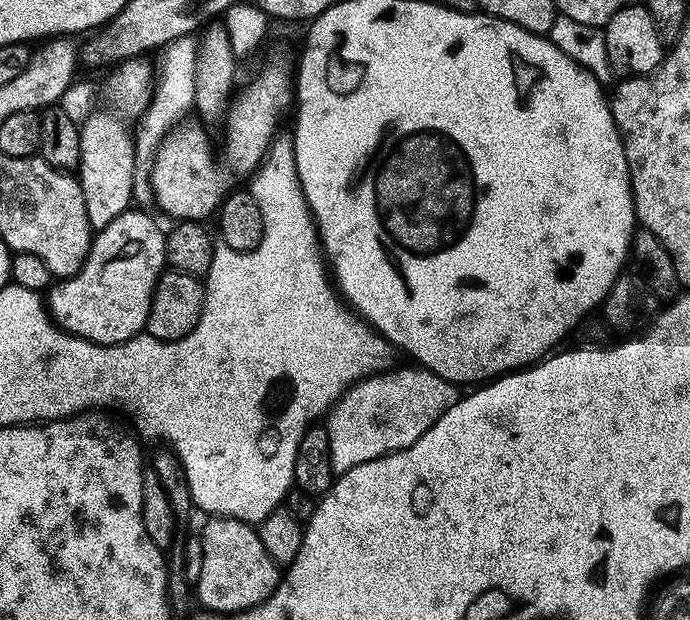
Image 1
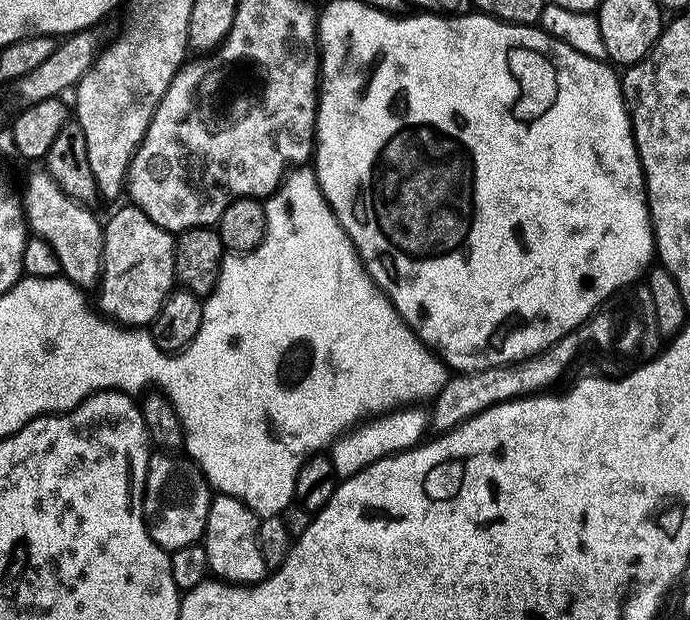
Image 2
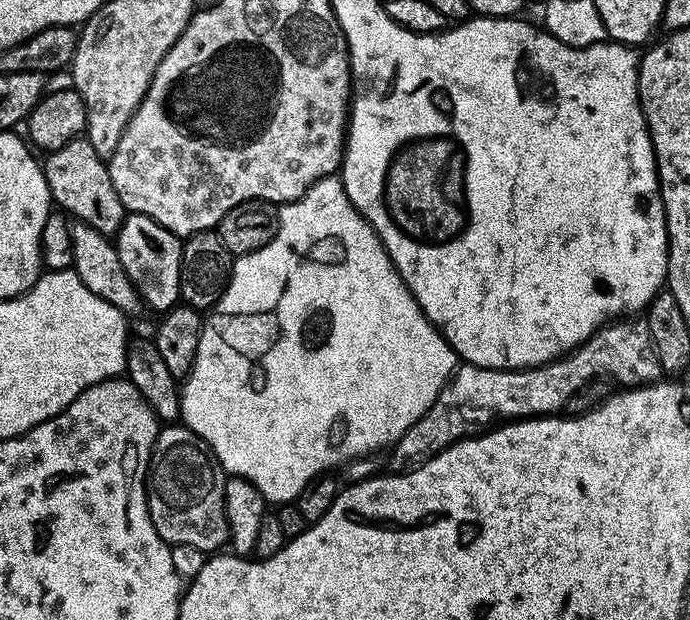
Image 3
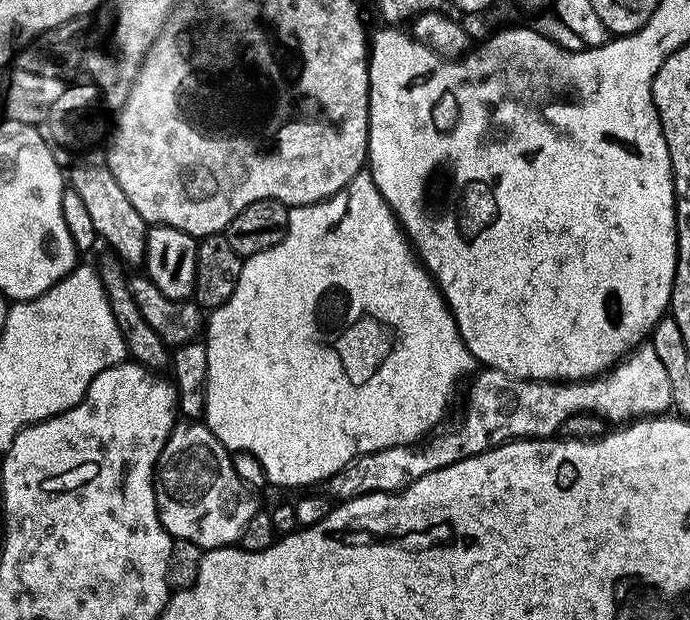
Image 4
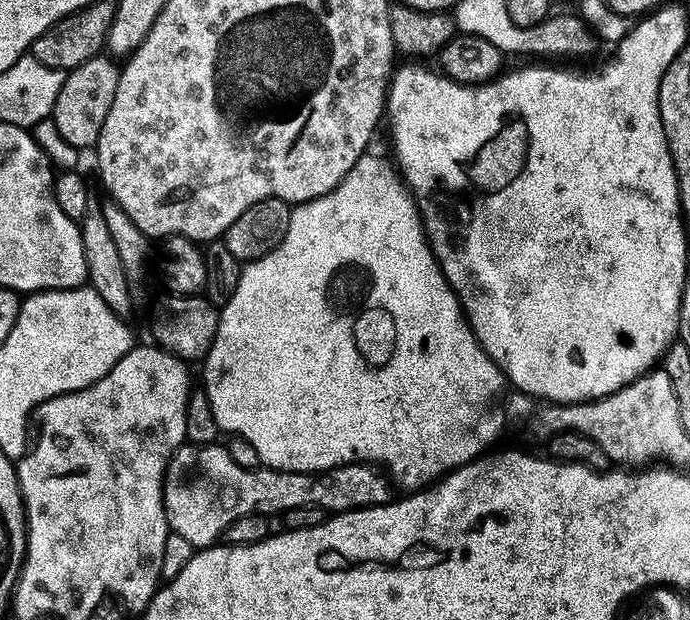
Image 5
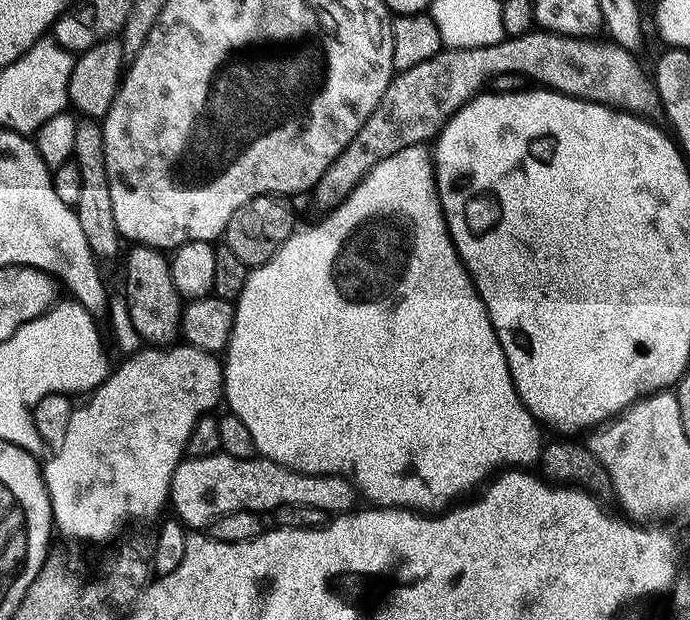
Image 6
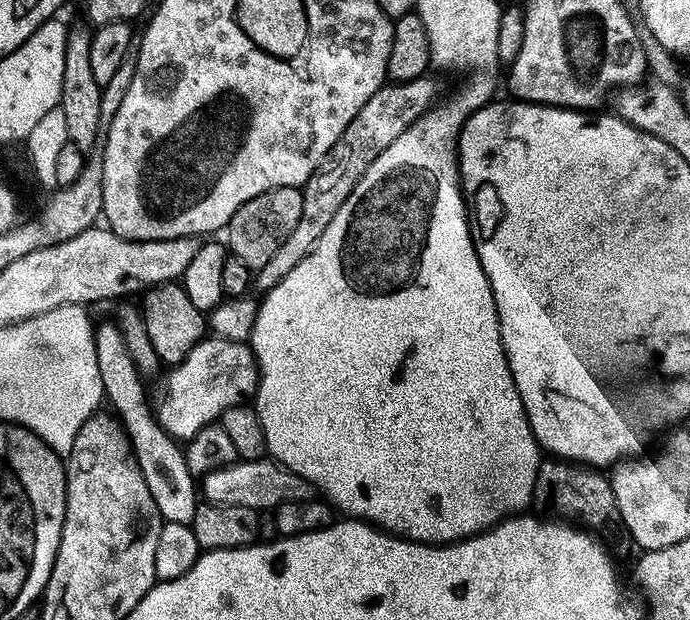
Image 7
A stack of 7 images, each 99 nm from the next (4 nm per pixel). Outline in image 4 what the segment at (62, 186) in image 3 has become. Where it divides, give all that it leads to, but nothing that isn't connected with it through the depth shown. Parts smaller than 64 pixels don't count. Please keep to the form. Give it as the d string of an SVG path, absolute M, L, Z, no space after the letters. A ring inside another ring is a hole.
M88 150L83 154L77 155L80 157L73 162L72 176L70 172L71 191L76 192L82 202L82 206L86 206L86 214L90 214L90 222L94 224L97 237L99 237L101 241L105 240L105 242L112 247L109 249L111 249L115 255L119 256L125 265L143 265L149 225L142 218L142 214L138 214L138 210L134 210L134 206L130 206L130 198L126 198L126 194L122 194L122 186L118 186L118 178L114 178L114 174L110 170L107 155L105 155L103 151L92 151L96 150Z

